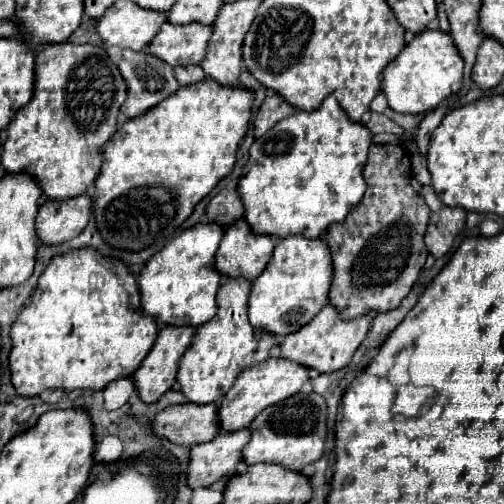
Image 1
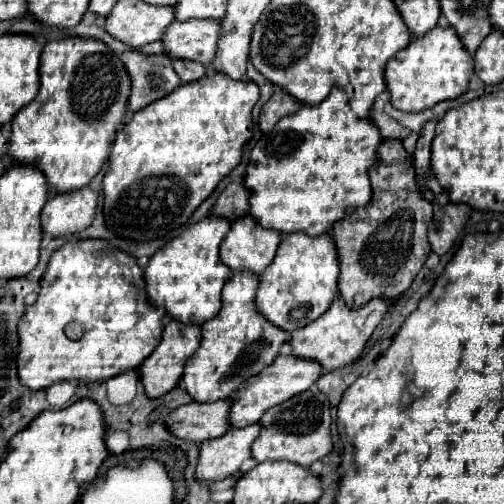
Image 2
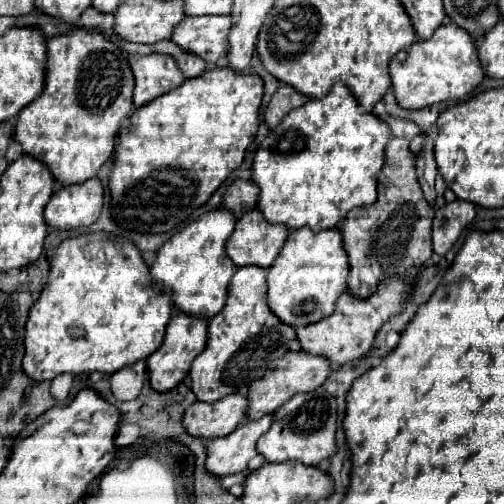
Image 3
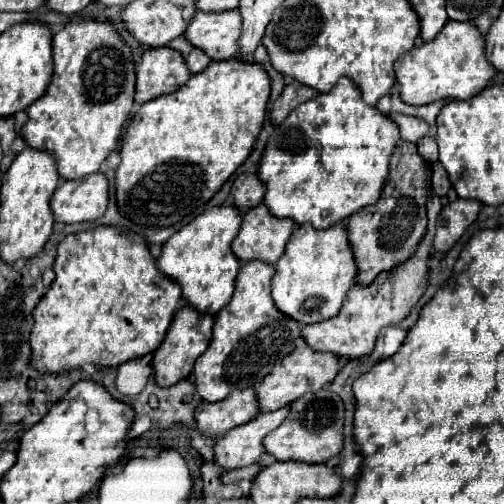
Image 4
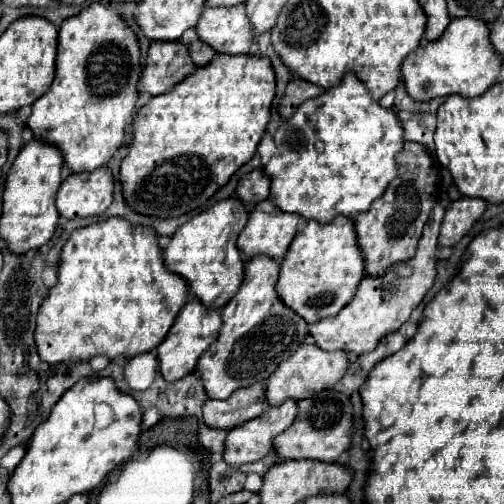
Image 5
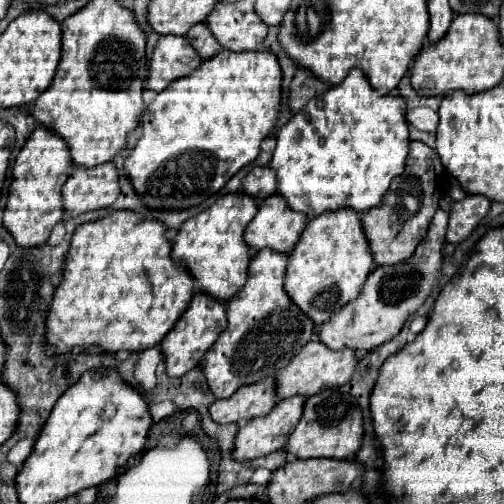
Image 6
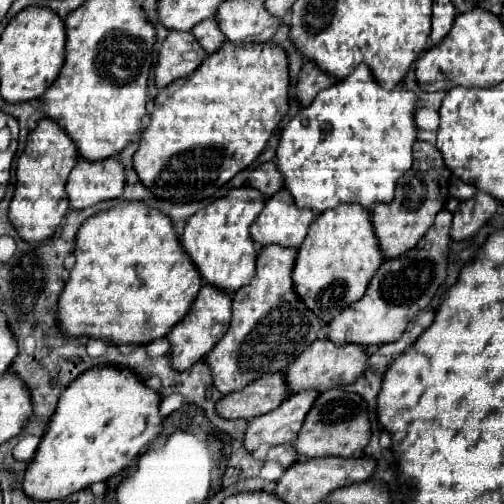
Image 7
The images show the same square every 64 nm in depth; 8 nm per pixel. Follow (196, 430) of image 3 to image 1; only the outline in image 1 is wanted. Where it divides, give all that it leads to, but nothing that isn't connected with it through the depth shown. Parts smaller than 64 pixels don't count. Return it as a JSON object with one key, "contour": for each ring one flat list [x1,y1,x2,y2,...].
{"contour":[[176,404,162,410,152,428,158,436,168,438,174,444,196,446,208,442,220,434,220,418,216,404]]}

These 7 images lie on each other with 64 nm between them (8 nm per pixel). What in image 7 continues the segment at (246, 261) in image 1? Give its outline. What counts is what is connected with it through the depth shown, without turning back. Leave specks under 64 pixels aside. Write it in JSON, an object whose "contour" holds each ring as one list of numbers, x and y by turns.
{"contour":[[282,188,266,200,264,212,256,218,250,232,260,246,300,246,316,216,308,208,296,208,288,190]]}

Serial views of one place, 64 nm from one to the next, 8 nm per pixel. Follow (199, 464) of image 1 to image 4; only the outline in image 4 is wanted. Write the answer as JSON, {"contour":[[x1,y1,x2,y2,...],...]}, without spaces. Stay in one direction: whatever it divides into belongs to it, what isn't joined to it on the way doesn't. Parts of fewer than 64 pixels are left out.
{"contour":[[290,404,274,410,274,412,260,412,254,420,246,422,244,426,236,426,224,436,216,440,214,452,216,462,226,468,242,468,248,464,254,464,260,460,260,456,266,452,264,448,264,436,274,432,290,414]]}

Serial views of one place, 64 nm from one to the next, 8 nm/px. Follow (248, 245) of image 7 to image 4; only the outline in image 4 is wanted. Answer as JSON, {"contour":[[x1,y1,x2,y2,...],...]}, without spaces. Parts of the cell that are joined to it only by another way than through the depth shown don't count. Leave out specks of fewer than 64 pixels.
{"contour":[[214,206,204,210,184,228,180,228,162,248,158,270,180,284,182,296,198,312,216,314,234,294,240,260,232,252,232,240,242,226,242,212,236,206]]}

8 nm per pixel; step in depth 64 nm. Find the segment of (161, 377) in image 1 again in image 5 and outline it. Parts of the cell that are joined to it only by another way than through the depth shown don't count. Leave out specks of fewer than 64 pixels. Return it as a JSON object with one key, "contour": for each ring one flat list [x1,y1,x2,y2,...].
{"contour":[[192,298,178,314,174,326,170,328,168,336,164,338,164,342,156,348,158,354,158,362,160,362,160,372,166,380,174,382,184,378,188,372,196,370,196,364,200,360,200,356,204,354,204,350,216,340,218,332,222,328,222,314,218,308,210,308,204,306,198,298]]}

